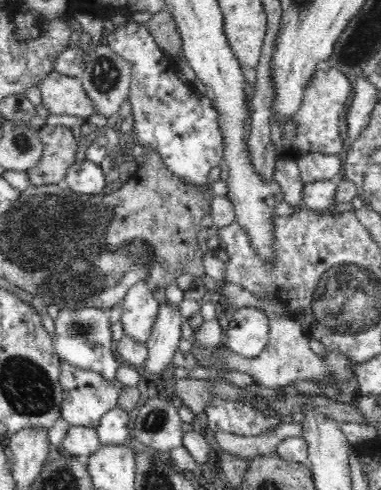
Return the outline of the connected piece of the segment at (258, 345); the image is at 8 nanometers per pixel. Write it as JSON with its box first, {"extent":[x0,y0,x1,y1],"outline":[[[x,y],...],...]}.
{"extent":[225,307,270,358],"outline":[[[245,307],[229,319],[225,346],[230,351],[243,357],[254,358],[267,347],[270,325],[265,312]]]}

